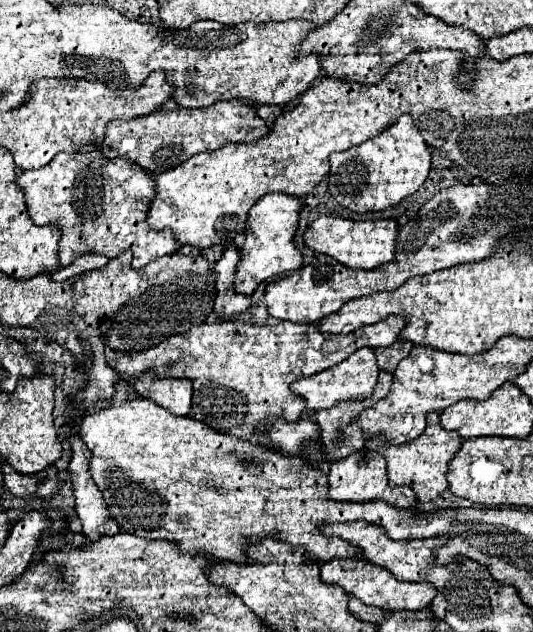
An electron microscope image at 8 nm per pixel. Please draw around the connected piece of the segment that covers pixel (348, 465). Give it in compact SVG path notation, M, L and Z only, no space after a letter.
M360 450L350 454L344 460L338 460L330 468L330 480L328 480L328 498L330 500L344 500L344 502L370 502L370 500L384 500L386 504L394 508L412 508L416 502L416 496L412 488L406 486L388 486L388 474L386 474L386 460L374 452L374 450Z

